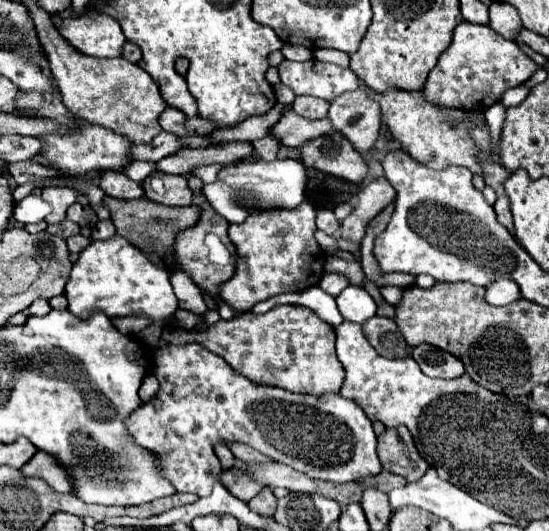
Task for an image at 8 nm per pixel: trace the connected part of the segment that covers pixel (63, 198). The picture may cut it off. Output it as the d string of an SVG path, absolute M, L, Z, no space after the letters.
M50 187L50 191L42 191L42 199L52 207L52 213L44 221L48 225L60 223L62 219L66 219L66 209L78 199L78 191L74 191L72 187Z

